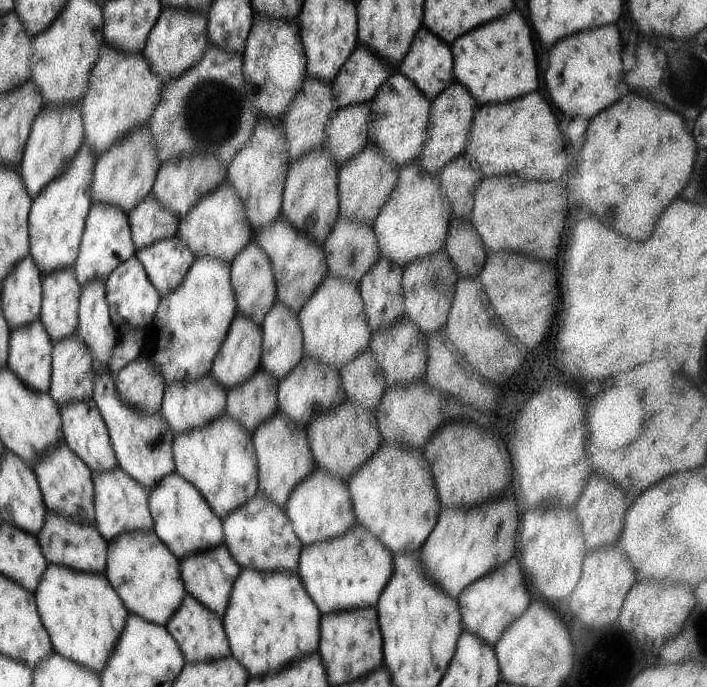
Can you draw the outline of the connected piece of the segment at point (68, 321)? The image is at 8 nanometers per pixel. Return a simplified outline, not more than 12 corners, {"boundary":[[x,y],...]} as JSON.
{"boundary":[[74,266],[42,277],[40,320],[52,342],[77,334]]}

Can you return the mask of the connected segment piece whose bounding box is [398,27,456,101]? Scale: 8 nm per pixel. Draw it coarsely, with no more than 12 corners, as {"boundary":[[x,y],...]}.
{"boundary":[[424,27],[399,72],[431,101],[456,80],[451,44]]}

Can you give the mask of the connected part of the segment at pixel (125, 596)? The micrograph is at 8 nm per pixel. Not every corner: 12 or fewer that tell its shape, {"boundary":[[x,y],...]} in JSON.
{"boundary":[[154,529],[108,543],[104,575],[129,613],[166,626],[187,593]]}

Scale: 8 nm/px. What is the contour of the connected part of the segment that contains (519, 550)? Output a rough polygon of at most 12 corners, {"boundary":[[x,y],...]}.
{"boundary":[[574,506],[520,516],[530,590],[567,599],[588,549]]}

